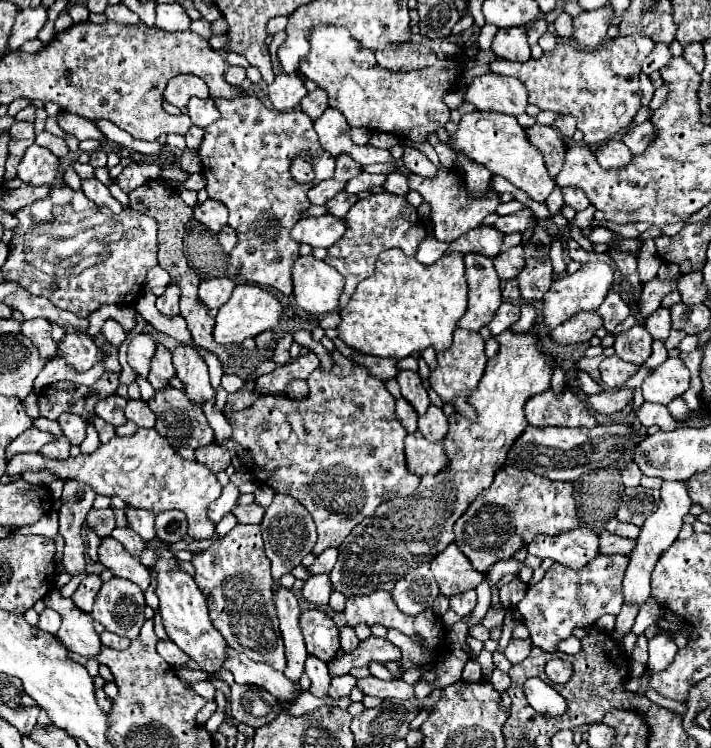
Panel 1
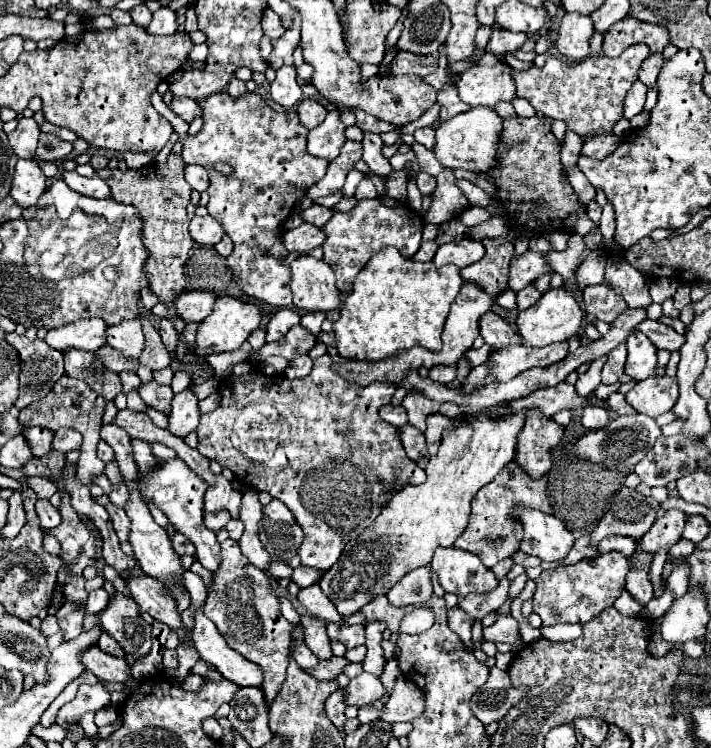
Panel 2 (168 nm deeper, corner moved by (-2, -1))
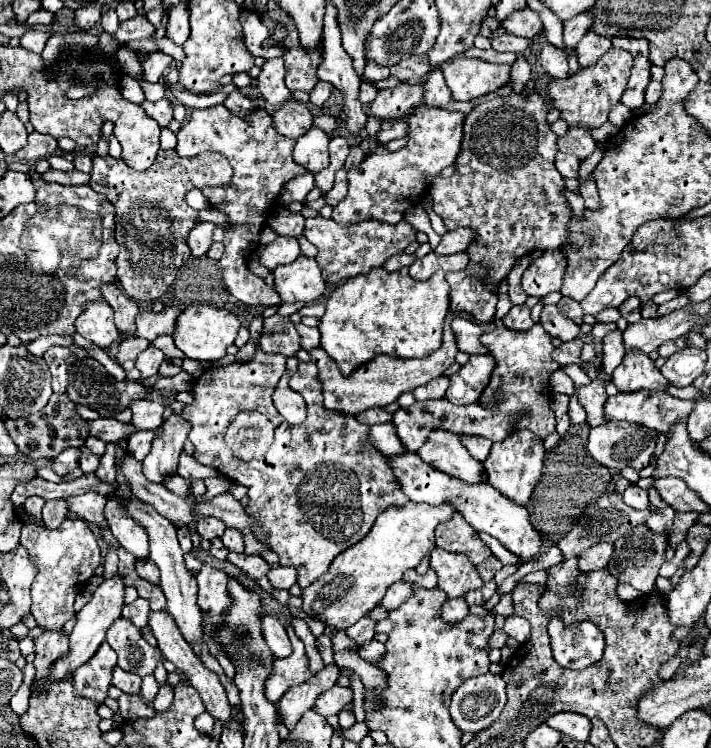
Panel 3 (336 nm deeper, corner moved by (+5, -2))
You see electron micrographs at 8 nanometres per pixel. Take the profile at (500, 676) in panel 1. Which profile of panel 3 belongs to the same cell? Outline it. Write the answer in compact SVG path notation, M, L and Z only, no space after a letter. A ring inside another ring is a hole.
M482 674L464 680L450 702L450 716L462 732L480 732L496 722L506 704L506 684L500 674ZM470 716L470 718L468 718ZM464 720L472 720L468 726Z

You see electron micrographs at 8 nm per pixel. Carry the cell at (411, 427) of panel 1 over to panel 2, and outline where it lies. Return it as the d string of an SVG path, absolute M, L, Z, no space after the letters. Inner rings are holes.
M395 405L381 407L381 419L385 419L387 423L391 423L395 427L403 427L405 423L409 423L409 419L405 415L405 409L401 405L399 407L395 407Z

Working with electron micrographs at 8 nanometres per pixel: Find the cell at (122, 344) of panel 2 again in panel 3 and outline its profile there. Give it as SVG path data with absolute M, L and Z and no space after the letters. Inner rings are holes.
M92 300L90 304L84 304L82 314L74 322L74 326L80 336L100 348L110 346L118 338L112 308L110 304L106 304L106 300Z

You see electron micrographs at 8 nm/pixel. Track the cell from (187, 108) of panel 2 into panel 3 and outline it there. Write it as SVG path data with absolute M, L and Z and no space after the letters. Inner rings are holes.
M162 98L162 100L158 100L158 102L148 102L148 100L144 100L140 106L142 106L144 112L146 112L152 120L156 120L162 128L172 122L174 106L172 106L166 98Z

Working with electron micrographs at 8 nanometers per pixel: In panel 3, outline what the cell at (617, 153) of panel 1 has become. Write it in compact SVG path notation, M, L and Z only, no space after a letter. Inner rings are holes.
M578 126L578 128L568 128L566 136L558 138L558 148L560 148L562 152L574 154L574 156L578 156L580 160L584 160L586 156L590 156L590 154L594 152L596 142L594 142L594 138L590 136L590 132L588 132L586 128Z

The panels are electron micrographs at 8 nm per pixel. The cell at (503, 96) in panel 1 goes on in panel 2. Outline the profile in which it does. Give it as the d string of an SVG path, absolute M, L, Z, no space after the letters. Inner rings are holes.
M491 53L481 55L477 65L457 75L457 91L459 97L471 107L495 107L501 101L513 103L515 99L515 83L509 67Z

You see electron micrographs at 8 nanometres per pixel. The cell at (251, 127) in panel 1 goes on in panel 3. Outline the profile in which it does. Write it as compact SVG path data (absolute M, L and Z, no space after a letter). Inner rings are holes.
M224 104L206 108L206 110L192 110L188 120L182 124L182 128L176 132L178 144L176 152L180 156L198 156L200 152L212 150L220 152L228 158L234 174L228 186L208 186L202 188L204 196L208 198L210 206L220 210L232 220L232 226L224 232L224 256L220 258L224 284L228 292L248 306L272 306L280 304L280 296L276 290L270 290L262 278L254 276L248 266L246 258L252 254L252 250L258 244L260 226L266 224L270 216L270 202L274 202L284 184L292 180L298 174L304 174L306 170L298 166L292 160L292 148L296 140L280 136L270 122L270 114L266 110L256 110L248 116L248 120L242 120L234 116Z

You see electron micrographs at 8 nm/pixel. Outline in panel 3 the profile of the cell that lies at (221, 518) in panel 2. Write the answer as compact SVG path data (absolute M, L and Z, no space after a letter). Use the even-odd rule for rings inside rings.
M206 518L206 520L200 520L200 522L196 524L196 532L198 532L202 538L206 538L206 540L222 538L224 530L226 530L226 526L224 526L220 520L216 520L216 518Z

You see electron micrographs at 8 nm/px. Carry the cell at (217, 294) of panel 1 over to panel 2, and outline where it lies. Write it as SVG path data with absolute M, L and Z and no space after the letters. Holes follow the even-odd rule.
M187 291L175 301L175 305L177 305L179 317L185 323L195 323L209 317L209 311L213 311L215 301L217 301L217 295L213 291Z

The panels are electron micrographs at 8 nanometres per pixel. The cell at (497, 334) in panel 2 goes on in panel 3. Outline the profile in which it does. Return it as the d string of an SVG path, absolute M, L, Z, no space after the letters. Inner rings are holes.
M456 316L450 326L452 326L452 332L454 332L454 338L456 338L460 352L470 354L470 356L472 354L488 354L488 350L480 344L482 328L476 322Z

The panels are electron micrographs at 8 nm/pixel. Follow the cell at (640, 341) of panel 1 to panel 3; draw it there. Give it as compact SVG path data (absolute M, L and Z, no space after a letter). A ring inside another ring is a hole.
M640 352L624 356L622 364L612 374L612 382L620 392L668 390L668 380L660 374L654 362Z

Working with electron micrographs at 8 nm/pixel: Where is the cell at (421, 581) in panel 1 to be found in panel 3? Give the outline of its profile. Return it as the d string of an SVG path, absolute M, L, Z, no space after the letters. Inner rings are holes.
M400 580L400 582L394 582L394 584L386 590L380 606L386 608L386 610L396 610L396 608L398 608L406 598L410 598L410 596L412 596L412 584Z

